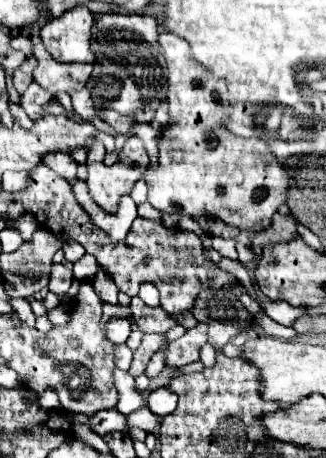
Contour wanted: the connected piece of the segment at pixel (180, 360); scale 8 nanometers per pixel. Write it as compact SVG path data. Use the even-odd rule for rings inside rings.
M198 324L196 328L188 330L182 338L168 342L164 352L164 364L168 368L182 368L190 362L196 362L200 346L206 344L206 330L206 324Z

